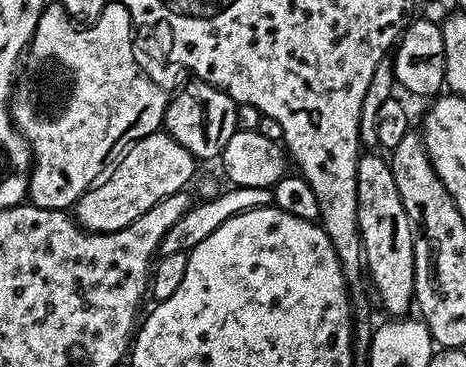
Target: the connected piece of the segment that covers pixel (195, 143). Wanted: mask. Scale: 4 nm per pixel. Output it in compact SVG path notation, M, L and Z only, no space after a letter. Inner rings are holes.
M190 81L174 96L168 98L167 108L163 114L163 127L171 135L189 149L196 161L203 159L218 160L225 149L225 141L233 137L237 130L237 104L221 89L202 81Z

